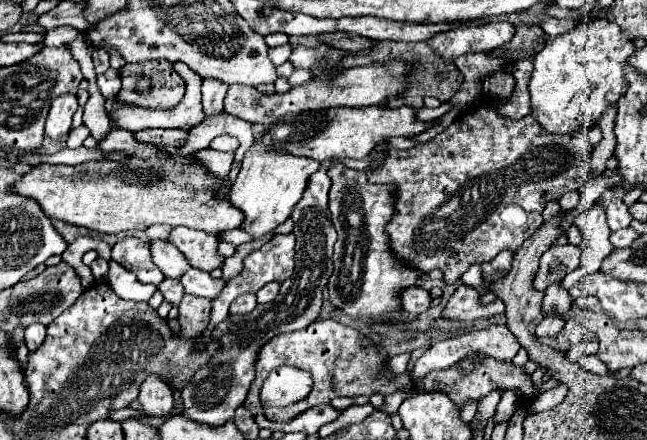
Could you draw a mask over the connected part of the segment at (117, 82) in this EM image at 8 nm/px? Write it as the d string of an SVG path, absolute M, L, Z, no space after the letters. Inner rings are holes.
M109 68L107 72L99 74L99 76L97 76L97 86L99 86L99 92L103 94L105 100L115 98L117 92L121 90L121 78L119 78L119 72Z

